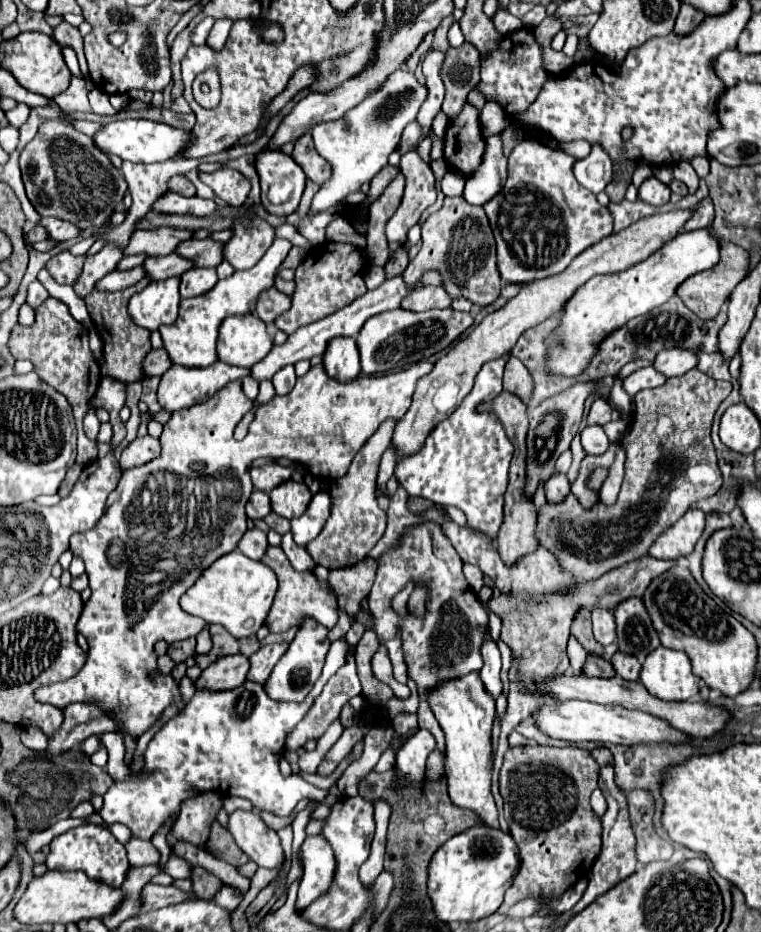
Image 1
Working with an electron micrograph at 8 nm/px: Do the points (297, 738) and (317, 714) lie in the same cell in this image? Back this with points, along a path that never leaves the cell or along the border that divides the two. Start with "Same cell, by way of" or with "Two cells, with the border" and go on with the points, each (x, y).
Same cell, by way of (309, 724)

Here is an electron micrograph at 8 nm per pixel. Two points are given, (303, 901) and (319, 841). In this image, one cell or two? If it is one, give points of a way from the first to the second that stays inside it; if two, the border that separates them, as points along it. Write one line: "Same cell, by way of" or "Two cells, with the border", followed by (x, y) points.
Same cell, by way of (311, 871)

